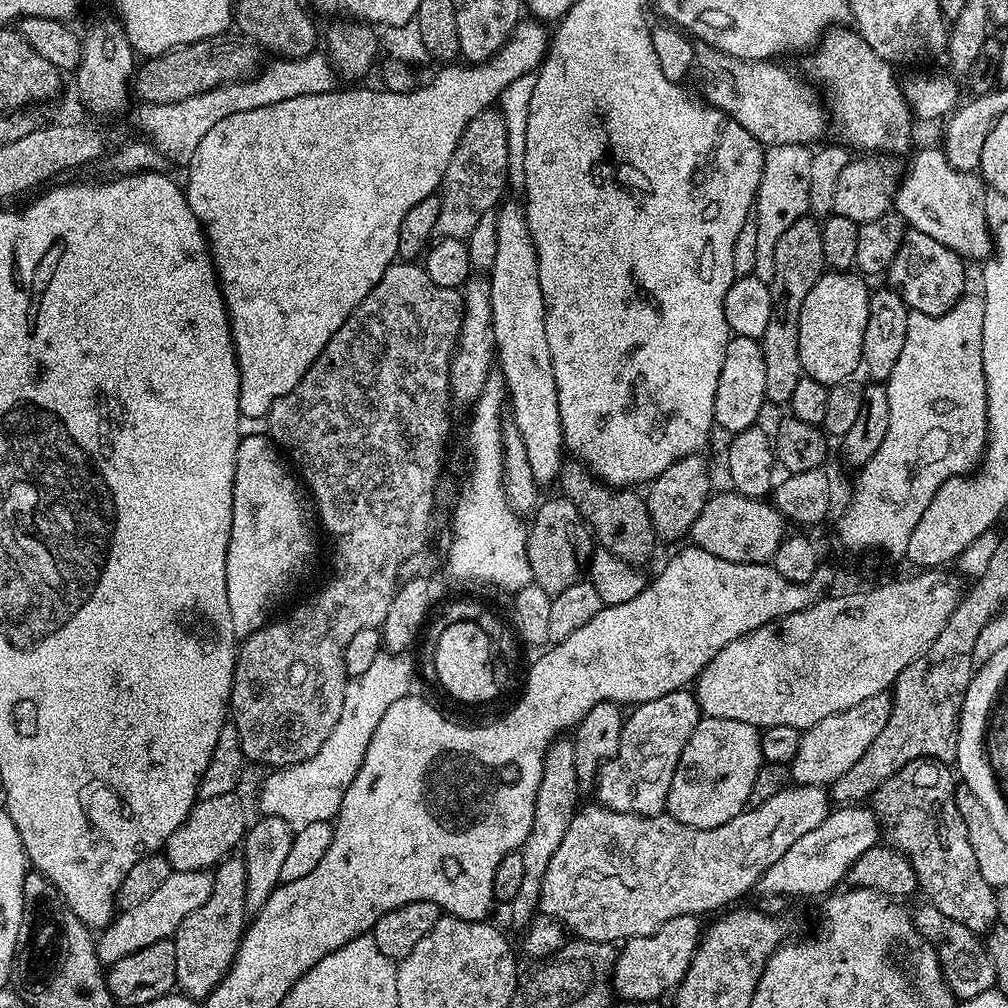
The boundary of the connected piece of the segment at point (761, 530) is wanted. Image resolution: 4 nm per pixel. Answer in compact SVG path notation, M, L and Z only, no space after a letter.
M735 490L727 491L717 491L708 497L702 514L698 514L692 527L691 543L718 558L726 558L726 562L769 563L786 535L784 517L767 499L755 500Z

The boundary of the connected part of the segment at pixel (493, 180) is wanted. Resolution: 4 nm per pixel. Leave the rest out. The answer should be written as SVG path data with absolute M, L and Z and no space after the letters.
M497 110L478 113L466 126L450 166L446 166L444 183L438 189L440 213L435 235L464 240L478 226L482 214L501 203L504 183L508 180L508 124Z

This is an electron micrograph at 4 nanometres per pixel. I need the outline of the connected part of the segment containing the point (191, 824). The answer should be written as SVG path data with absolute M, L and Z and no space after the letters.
M222 794L222 798L197 799L182 826L178 826L174 834L170 834L162 849L173 872L215 869L235 849L232 847L235 844L237 847L243 841L246 833L244 804L238 797L236 794Z

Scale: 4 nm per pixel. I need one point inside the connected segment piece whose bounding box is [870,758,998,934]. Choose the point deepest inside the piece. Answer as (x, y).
(917, 810)

